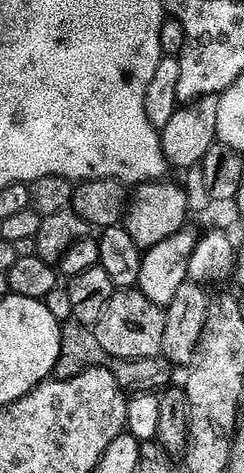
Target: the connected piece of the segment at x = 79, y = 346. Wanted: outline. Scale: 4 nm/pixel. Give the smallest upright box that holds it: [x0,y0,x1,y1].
[54,322,174,394]

